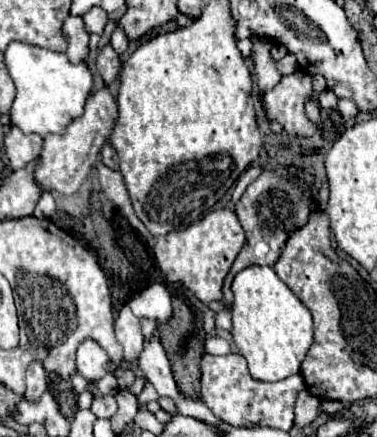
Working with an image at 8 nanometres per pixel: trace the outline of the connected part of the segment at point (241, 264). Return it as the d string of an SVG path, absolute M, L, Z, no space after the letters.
M276 168L274 172L262 172L248 188L246 192L242 194L242 198L238 200L236 204L236 214L240 218L240 224L246 232L246 244L244 248L240 250L240 254L236 256L236 262L232 264L228 276L224 278L224 298L222 302L224 304L231 304L234 300L232 290L230 290L230 284L232 284L232 278L252 266L252 264L260 264L260 266L272 266L278 256L280 256L280 250L282 246L286 244L286 238L300 226L304 226L308 222L308 214L310 214L310 208L308 208L308 200L306 200L306 192L308 188L312 186L312 176L302 172L302 184L292 184L286 176L288 172L284 168Z

